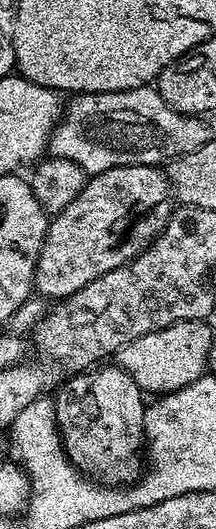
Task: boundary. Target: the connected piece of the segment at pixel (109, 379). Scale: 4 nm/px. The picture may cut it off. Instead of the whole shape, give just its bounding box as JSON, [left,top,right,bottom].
[54,366,146,486]

